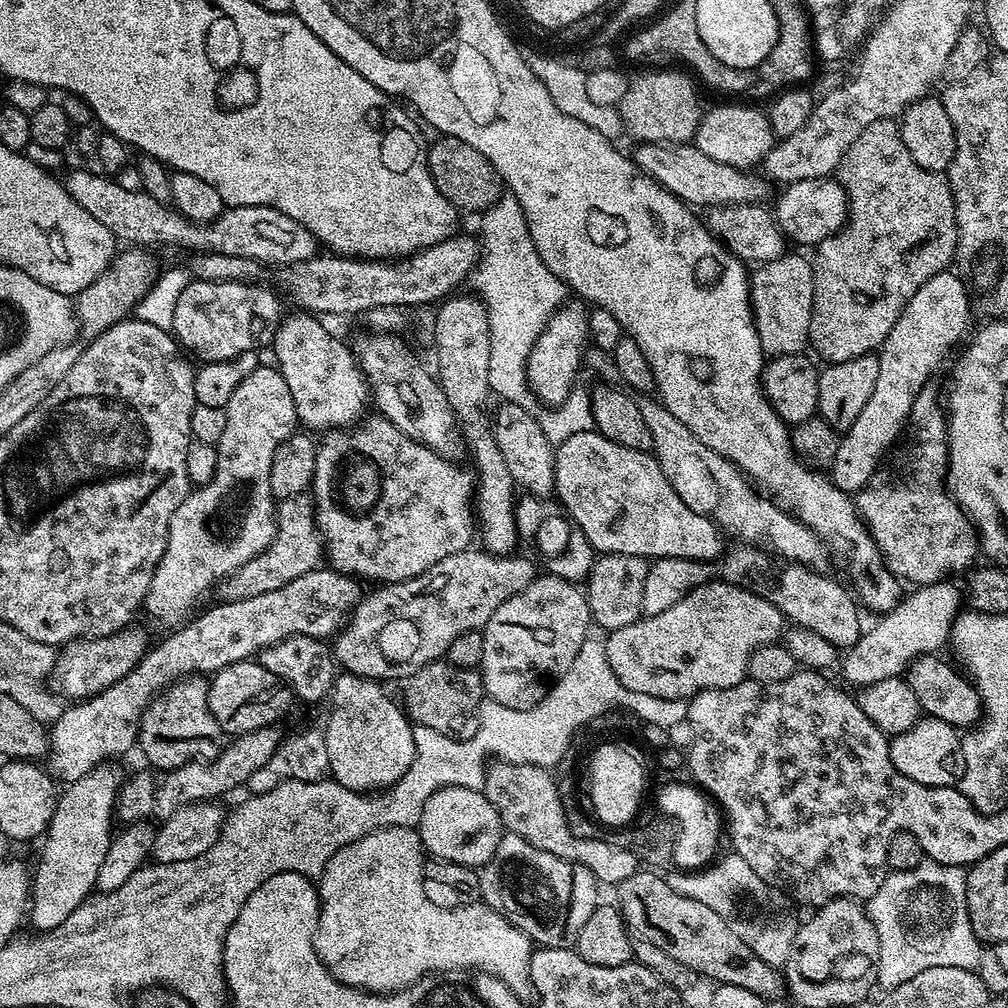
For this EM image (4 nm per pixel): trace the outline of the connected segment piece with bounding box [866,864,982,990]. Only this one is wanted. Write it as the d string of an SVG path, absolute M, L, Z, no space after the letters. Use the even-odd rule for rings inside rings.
M938 864L938 882L942 882L942 886L948 890L948 894L954 900L958 900L960 916L956 916L958 924L952 926L952 934L938 934L938 936L934 934L934 938L932 936L916 938L914 934L910 934L910 940L908 940L904 934L904 928L902 928L904 922L898 922L902 918L902 914L900 914L902 908L894 908L896 900L900 900L900 896L906 894L914 886L914 880L916 880L914 874L904 876L901 872L889 871L884 877L882 886L878 886L878 890L872 893L866 904L868 917L874 922L874 930L878 934L878 938L882 938L882 940L878 940L875 979L884 990L914 978L914 974L922 974L922 970L930 970L930 966L962 966L975 969L980 962L982 941L978 937L966 936L966 930L964 930L966 920L970 920L970 914L966 914L966 918L962 916L968 909L966 902L960 902L962 898L966 898L968 878L965 869L958 864ZM928 954L932 954L932 956L928 956Z

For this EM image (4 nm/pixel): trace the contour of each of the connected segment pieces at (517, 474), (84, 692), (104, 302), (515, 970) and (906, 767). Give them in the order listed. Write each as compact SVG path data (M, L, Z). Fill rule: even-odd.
M507 402L499 405L496 416L491 421L493 436L497 440L498 449L502 452L506 469L510 470L513 482L529 496L548 498L555 493L554 462L556 453L554 445L542 434L539 419L529 409Z
M125 627L112 636L103 636L97 640L69 640L63 645L62 651L56 657L54 676L60 679L59 691L65 697L87 698L97 695L109 688L114 682L121 680L143 658L150 647L148 636L140 628Z
M128 246L117 251L111 262L86 286L74 300L74 320L85 332L85 337L91 338L100 332L114 326L119 320L125 319L135 309L136 305L155 283L158 275L156 260L149 249L144 246Z
M390 826L389 828L379 828L346 846L342 846L326 862L324 871L318 877L318 891L320 893L320 913L318 914L318 926L316 933L312 935L312 945L318 954L318 958L326 966L326 970L332 977L351 988L358 988L365 992L375 992L377 994L391 994L400 992L403 988L408 988L411 984L417 984L423 976L433 974L451 974L461 970L471 970L474 972L485 972L491 976L497 976L503 984L514 993L516 997L524 998L530 992L532 979L530 978L530 962L534 951L534 942L522 930L518 930L516 925L508 923L502 914L498 914L491 903L480 904L481 902L469 902L461 904L459 908L439 908L434 906L434 902L426 894L424 889L424 866L426 863L426 853L424 843L420 840L420 833L415 827L403 828L402 826Z
M925 715L917 720L914 726L910 726L910 730L891 737L889 754L896 771L901 772L908 779L924 783L926 786L959 785L964 773L961 733L955 727L936 717Z

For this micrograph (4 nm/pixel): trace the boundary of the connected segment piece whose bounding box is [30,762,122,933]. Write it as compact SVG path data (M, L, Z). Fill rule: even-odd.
M112 762L99 764L59 793L48 830L42 837L40 861L30 876L30 920L32 916L37 933L62 926L93 895L98 869L114 835L112 816L114 820L122 783L116 766Z

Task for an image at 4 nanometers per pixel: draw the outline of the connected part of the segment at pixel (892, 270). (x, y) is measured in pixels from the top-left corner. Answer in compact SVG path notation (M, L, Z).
M895 119L870 122L870 126L866 126L866 130L862 130L862 134L858 134L858 138L854 138L854 143L850 145L850 150L846 150L840 163L838 179L844 192L848 195L848 219L844 221L844 227L838 229L833 236L815 245L816 260L814 259L812 270L814 274L814 306L812 307L810 334L808 335L811 351L816 351L828 364L841 364L858 356L867 356L879 349L880 345L884 343L886 334L890 334L890 330L894 330L894 322L898 322L898 314L902 314L902 310L906 310L906 302L910 302L910 298L914 298L914 294L918 294L918 286L922 286L922 282L934 278L934 274L945 271L951 265L948 263L954 258L957 259L960 243L954 198L947 175L943 172L922 170L922 166L918 166L918 162L914 162L910 150L906 150L906 142L902 142L900 126Z

